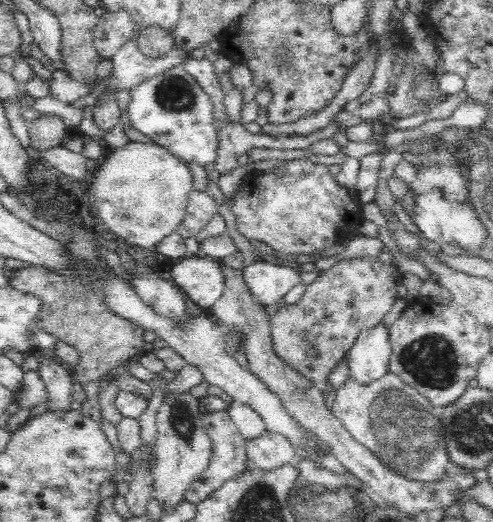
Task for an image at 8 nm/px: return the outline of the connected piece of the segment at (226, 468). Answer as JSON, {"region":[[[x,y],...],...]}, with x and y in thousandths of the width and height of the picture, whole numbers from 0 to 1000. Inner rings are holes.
{"region":[[[438,787],[438,789],[408,789],[408,810],[420,824],[422,831],[430,835],[436,870],[430,870],[430,881],[426,881],[426,893],[418,897],[418,904],[398,916],[394,929],[377,943],[375,958],[381,958],[385,966],[398,969],[426,954],[428,946],[434,946],[442,935],[450,935],[462,920],[479,916],[479,912],[499,904],[503,898],[503,875],[497,864],[501,839],[495,839],[483,818],[475,812],[475,807],[465,795],[465,787]]]}

